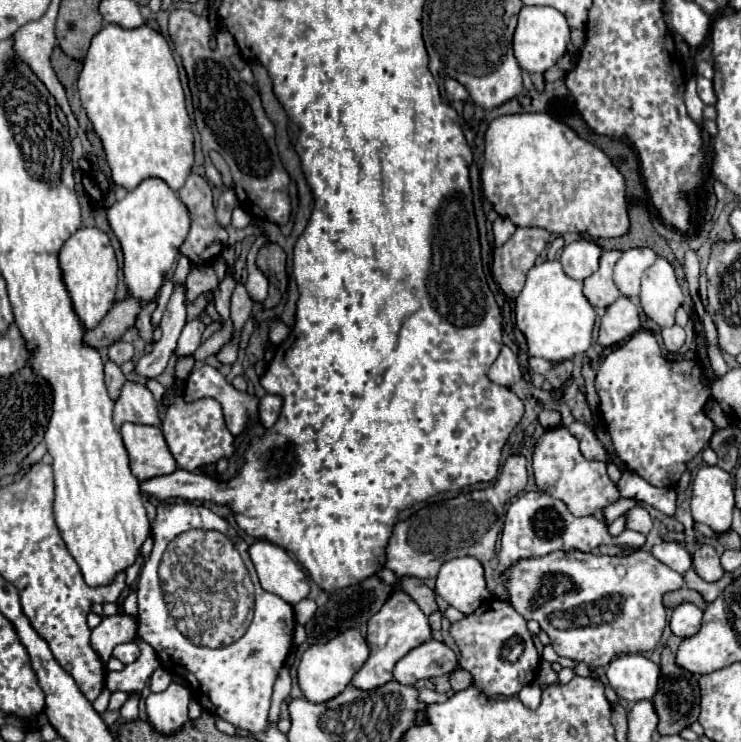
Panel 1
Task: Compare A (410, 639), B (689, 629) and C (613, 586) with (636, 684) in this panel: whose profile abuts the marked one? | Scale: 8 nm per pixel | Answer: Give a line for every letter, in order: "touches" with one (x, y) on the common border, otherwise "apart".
A: apart
B: apart
C: touches (625, 653)

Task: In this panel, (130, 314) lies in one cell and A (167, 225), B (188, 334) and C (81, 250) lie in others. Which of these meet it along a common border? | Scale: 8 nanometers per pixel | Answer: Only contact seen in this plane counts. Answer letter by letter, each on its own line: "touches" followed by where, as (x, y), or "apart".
A: touches (135, 299)
B: apart
C: touches (101, 319)

